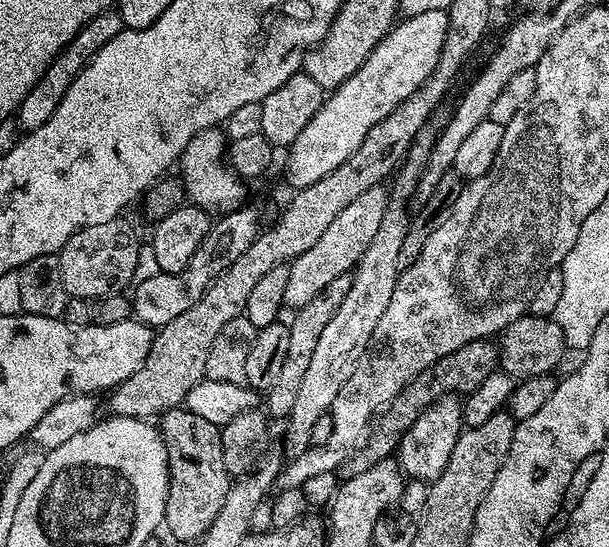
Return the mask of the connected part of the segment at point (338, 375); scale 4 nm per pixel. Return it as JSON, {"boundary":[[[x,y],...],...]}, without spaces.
{"boundary":[[[422,131],[409,148],[408,157],[401,162],[392,178],[391,196],[387,211],[383,215],[383,223],[379,223],[379,231],[376,232],[375,239],[371,239],[371,247],[363,251],[363,259],[359,259],[356,269],[353,270],[351,288],[347,290],[343,303],[339,303],[339,311],[331,315],[327,327],[323,327],[319,334],[319,344],[315,351],[311,351],[311,364],[307,366],[303,384],[299,387],[299,395],[295,398],[295,407],[291,407],[287,418],[289,426],[285,429],[285,449],[283,448],[286,458],[298,457],[309,449],[311,427],[315,427],[319,415],[328,413],[335,403],[335,395],[339,395],[339,390],[343,388],[343,383],[351,379],[351,371],[355,371],[376,325],[379,324],[379,318],[383,311],[387,311],[387,303],[391,303],[391,291],[395,291],[397,275],[401,272],[399,246],[403,244],[403,235],[407,235],[411,220],[410,214],[405,214],[405,204],[409,197],[411,201],[416,194],[417,180],[425,170],[429,153],[433,149],[433,139],[432,132]]]}

